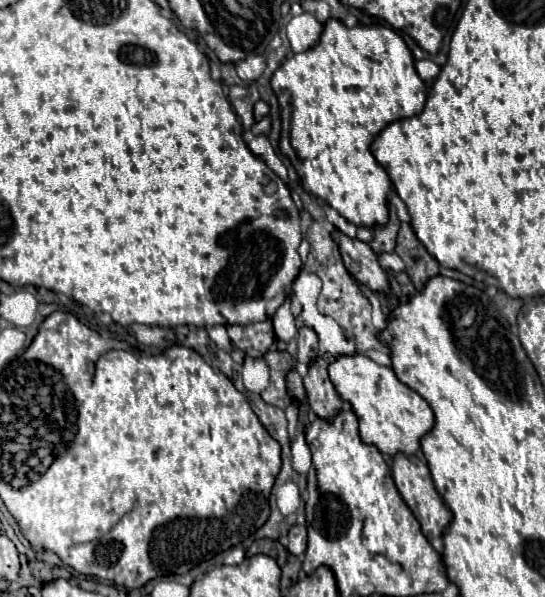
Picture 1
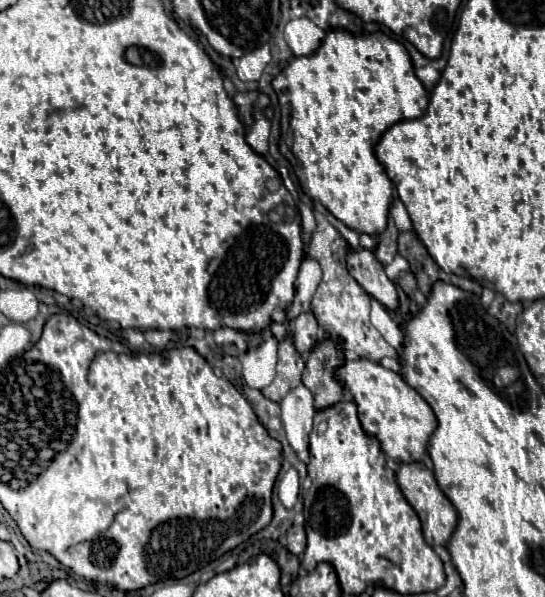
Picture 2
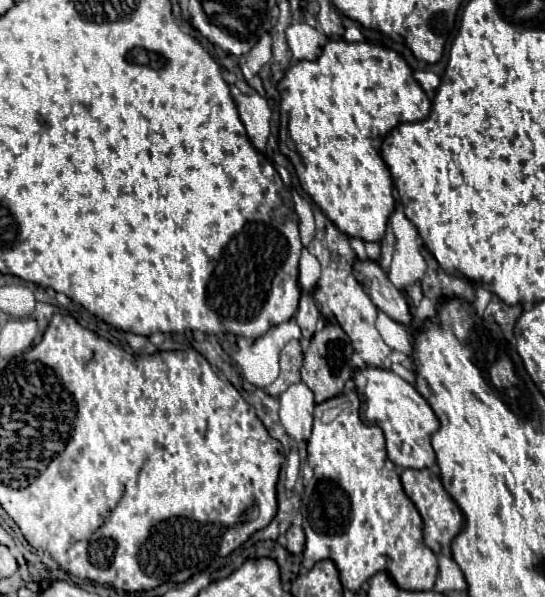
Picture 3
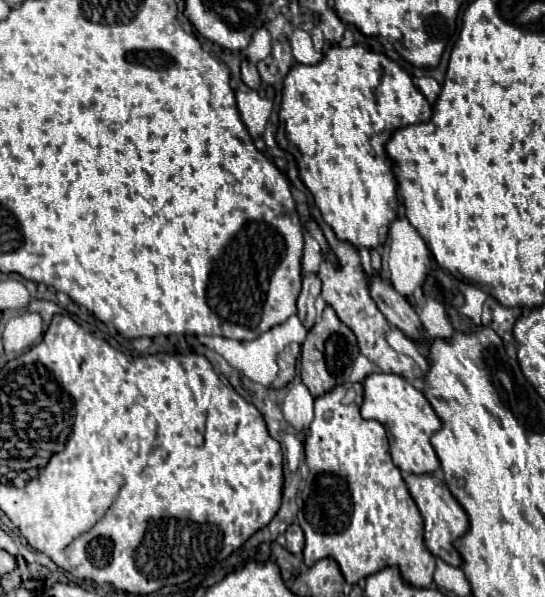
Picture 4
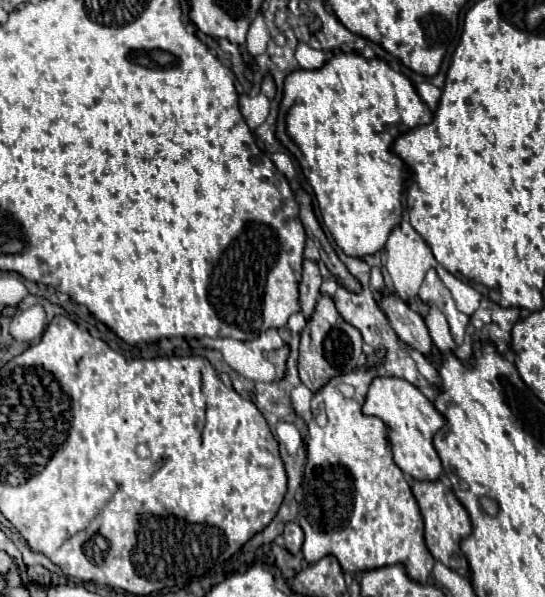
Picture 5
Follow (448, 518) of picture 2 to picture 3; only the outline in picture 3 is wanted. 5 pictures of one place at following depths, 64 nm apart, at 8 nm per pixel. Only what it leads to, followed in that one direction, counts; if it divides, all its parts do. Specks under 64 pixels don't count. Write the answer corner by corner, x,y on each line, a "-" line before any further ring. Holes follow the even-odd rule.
424,468
424,470
404,470
402,472
402,486
408,494
408,498
416,504
422,520
424,520
424,544
434,552
434,554
444,554
452,556
450,544
456,538
456,534
462,530
464,524
464,514
458,508
458,504
452,500
452,496
444,490
442,480
436,470

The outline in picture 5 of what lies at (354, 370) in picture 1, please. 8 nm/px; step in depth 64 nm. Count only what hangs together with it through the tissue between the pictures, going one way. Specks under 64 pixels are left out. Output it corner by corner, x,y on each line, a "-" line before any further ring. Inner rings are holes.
394,376
376,378
370,384
362,410
364,410
364,414
380,416
384,420
384,424
388,424
388,428
392,430
392,434
388,434
388,438
392,444
394,462
398,464
398,468
404,474
408,474
416,480
426,480
426,482
434,482
442,476
444,468
434,450
432,438
446,424
446,418
436,410
436,406
416,386
412,386
406,380
396,380

